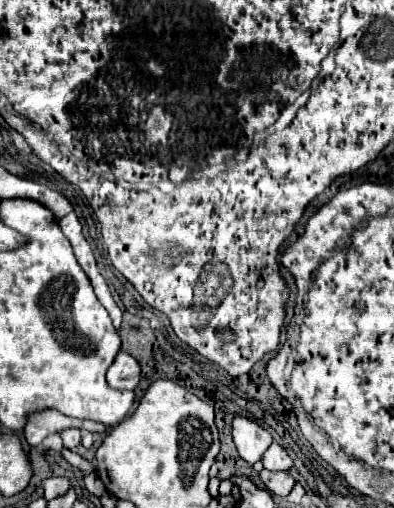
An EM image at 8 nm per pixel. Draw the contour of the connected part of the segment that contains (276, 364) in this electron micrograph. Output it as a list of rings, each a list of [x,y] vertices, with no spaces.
[[[280,350],[272,360],[268,360],[268,366],[266,366],[266,376],[280,396],[284,396],[284,392],[288,390],[288,386],[284,384],[284,366],[286,366],[286,356],[290,352],[292,350]]]

